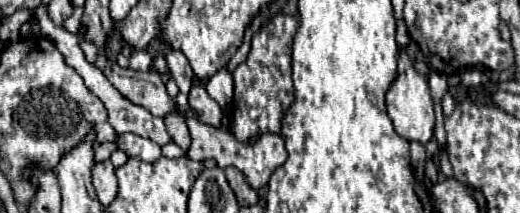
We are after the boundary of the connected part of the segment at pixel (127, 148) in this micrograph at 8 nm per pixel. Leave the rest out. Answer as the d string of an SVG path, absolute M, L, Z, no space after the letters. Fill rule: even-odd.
M118 134L118 148L124 150L130 158L138 158L144 160L148 164L154 164L156 160L160 160L160 146L148 138L136 136L136 134Z

